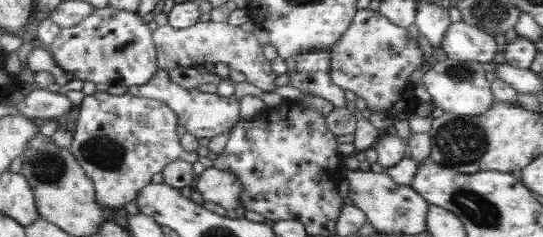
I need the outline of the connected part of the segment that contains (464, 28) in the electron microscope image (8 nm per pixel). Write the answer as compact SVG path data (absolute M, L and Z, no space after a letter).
M463 20L451 22L440 47L446 51L449 58L486 65L493 61L500 48L495 42L495 35L489 35Z

